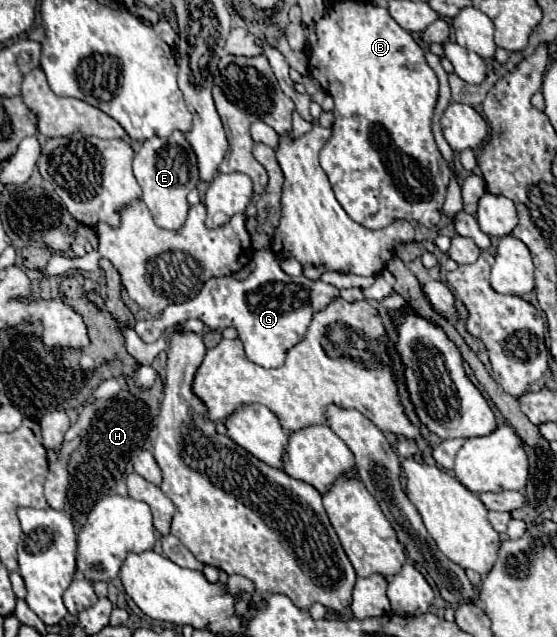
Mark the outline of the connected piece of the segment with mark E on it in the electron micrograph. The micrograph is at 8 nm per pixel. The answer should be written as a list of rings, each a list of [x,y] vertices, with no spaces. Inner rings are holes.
[[[174,131],[170,137],[146,139],[134,155],[134,177],[142,187],[142,201],[150,209],[154,221],[162,229],[180,229],[188,215],[188,193],[198,185],[198,161],[184,133]]]

